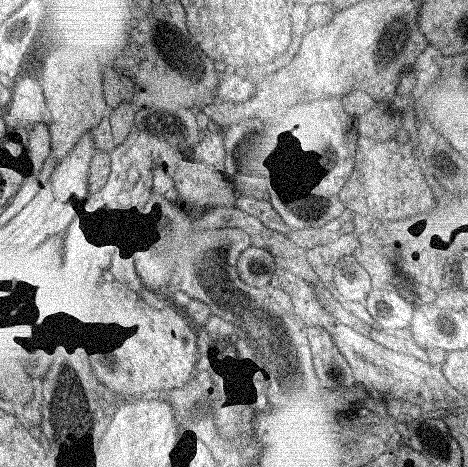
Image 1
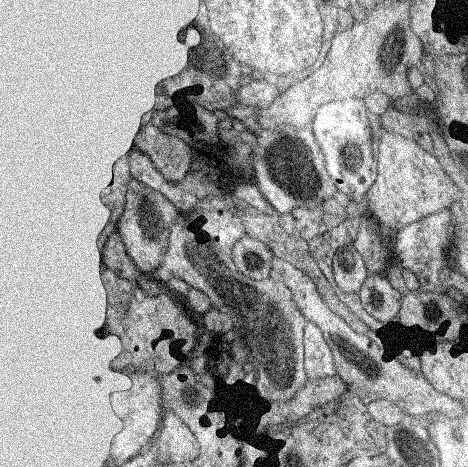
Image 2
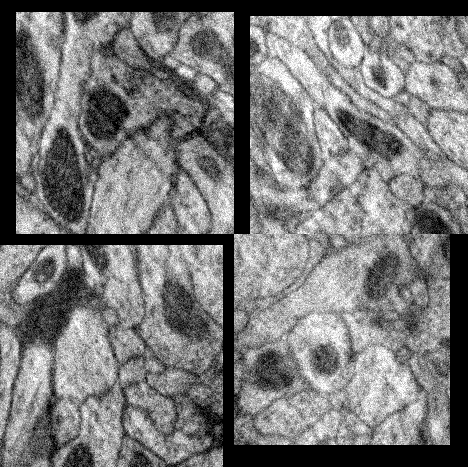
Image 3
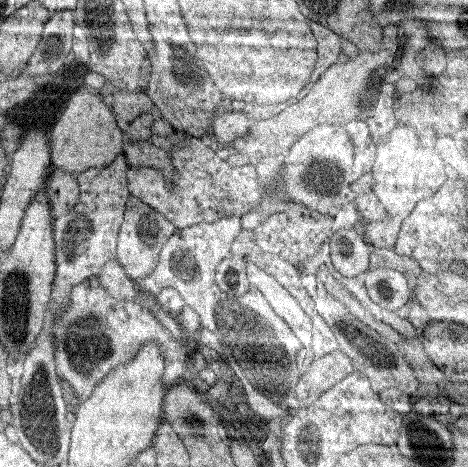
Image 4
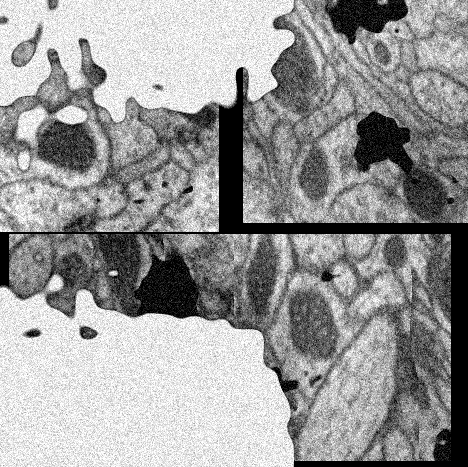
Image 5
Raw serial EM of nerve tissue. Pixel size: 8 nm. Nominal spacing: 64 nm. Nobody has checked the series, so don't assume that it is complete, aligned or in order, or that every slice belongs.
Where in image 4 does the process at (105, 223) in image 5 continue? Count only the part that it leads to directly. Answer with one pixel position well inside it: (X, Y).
(405, 172)

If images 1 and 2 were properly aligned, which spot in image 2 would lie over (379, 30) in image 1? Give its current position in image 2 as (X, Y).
(385, 30)

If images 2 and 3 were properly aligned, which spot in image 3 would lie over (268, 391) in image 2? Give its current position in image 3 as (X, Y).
(286, 177)

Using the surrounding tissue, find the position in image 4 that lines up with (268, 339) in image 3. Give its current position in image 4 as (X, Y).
(273, 147)

